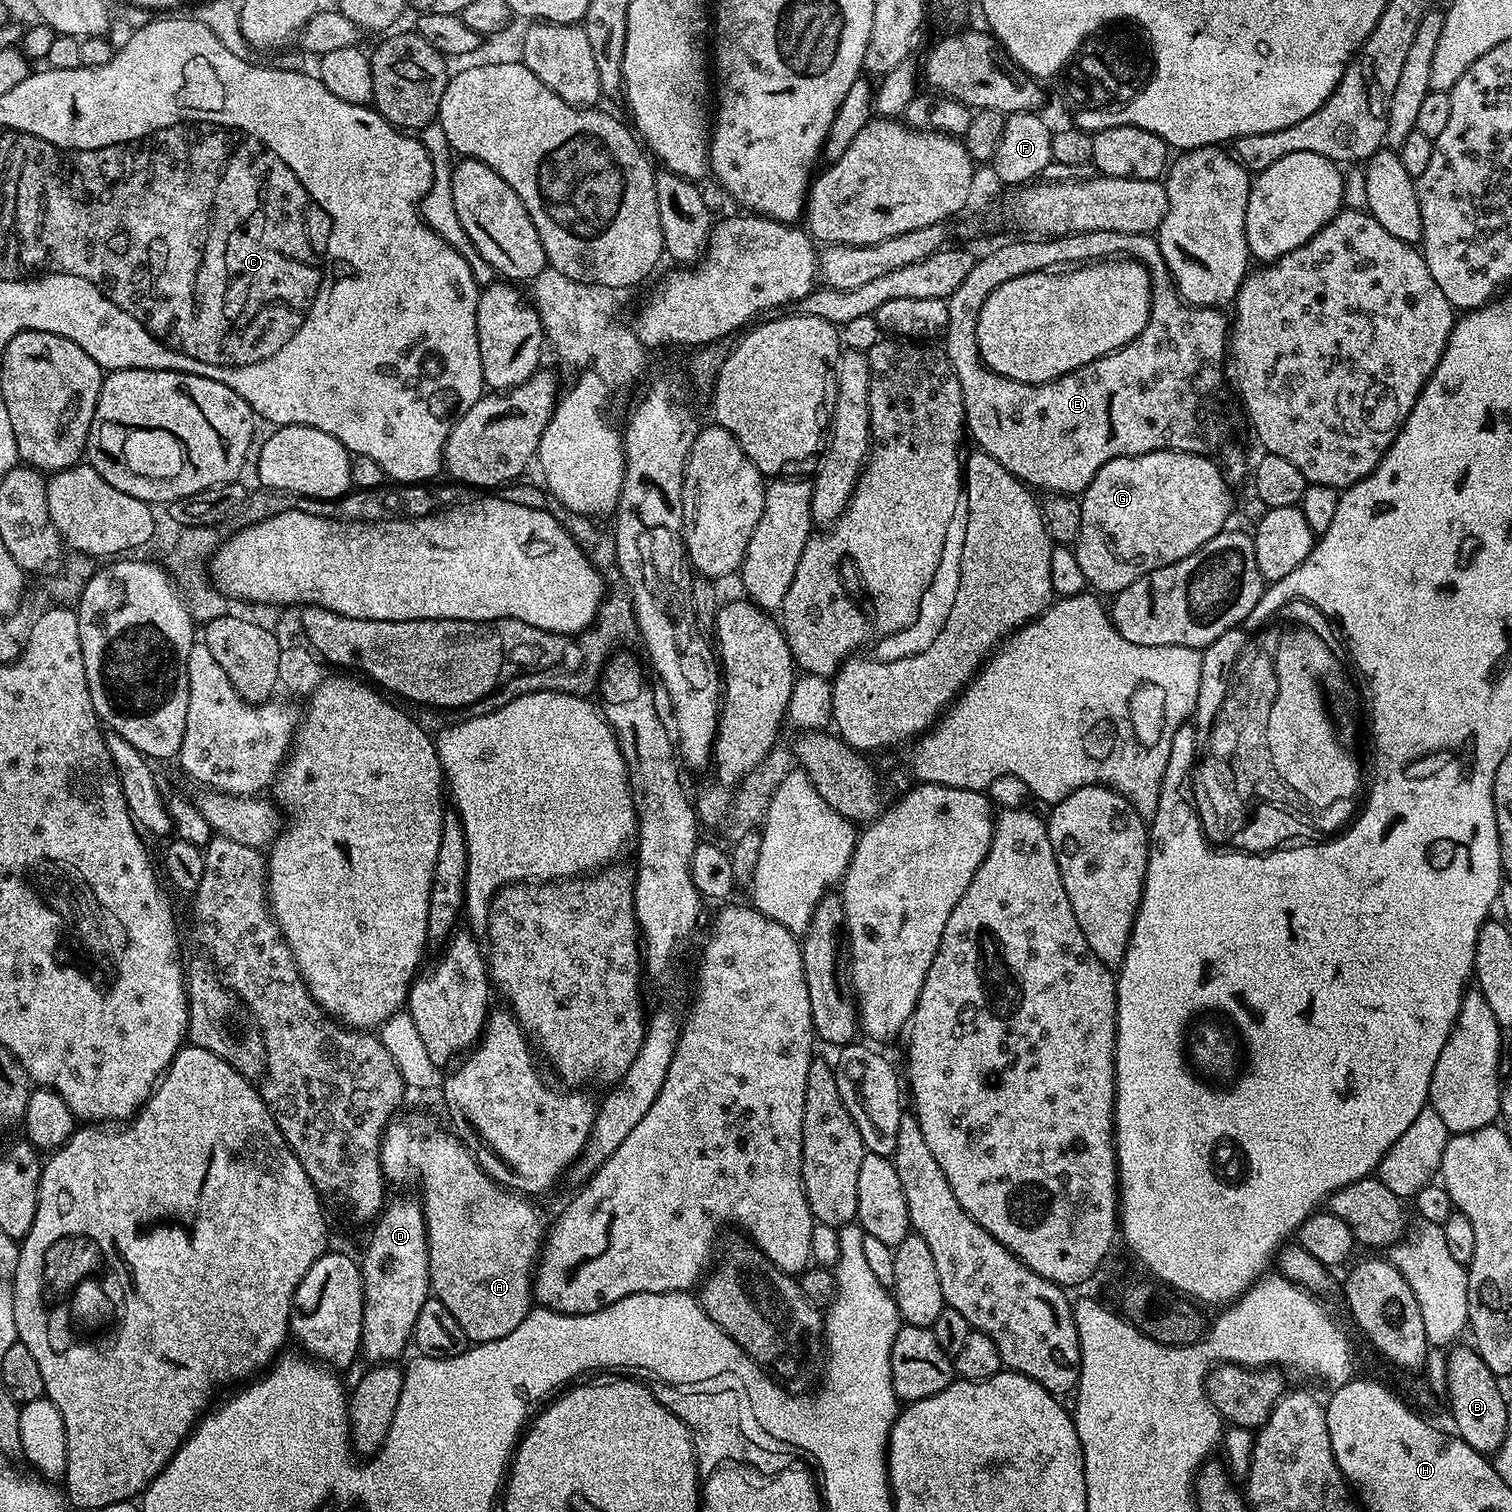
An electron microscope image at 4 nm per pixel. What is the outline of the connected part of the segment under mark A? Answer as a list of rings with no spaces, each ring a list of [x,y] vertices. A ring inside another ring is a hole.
[[[403,1116],[393,1119],[384,1131],[380,1161],[385,1181],[400,1184],[411,1178],[412,1168],[416,1168],[420,1175],[420,1188],[424,1191],[424,1221],[428,1227],[431,1295],[454,1314],[469,1343],[485,1344],[506,1338],[510,1330],[522,1326],[534,1307],[534,1265],[544,1247],[546,1220],[544,1224],[543,1214],[528,1201],[531,1199],[527,1195],[505,1190],[490,1179],[459,1135],[435,1128],[424,1116]]]

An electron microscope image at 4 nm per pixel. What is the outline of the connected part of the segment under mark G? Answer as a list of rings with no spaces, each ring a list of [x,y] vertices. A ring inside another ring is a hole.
[[[1147,452],[1141,456],[1114,458],[1094,474],[1090,486],[1079,497],[1082,526],[1074,545],[1078,566],[1087,580],[1087,587],[1097,593],[1121,592],[1130,582],[1148,576],[1167,564],[1194,554],[1210,538],[1225,531],[1232,512],[1230,481],[1216,464],[1204,454],[1194,452]]]

